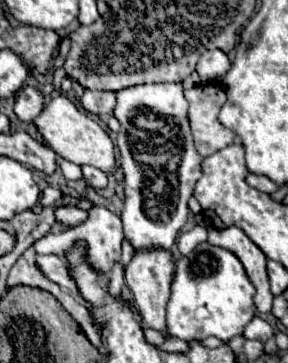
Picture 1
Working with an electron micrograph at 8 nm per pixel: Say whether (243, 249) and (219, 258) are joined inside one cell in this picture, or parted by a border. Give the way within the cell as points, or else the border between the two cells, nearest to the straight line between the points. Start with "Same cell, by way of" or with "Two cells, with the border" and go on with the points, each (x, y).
Two cells, with the border (207, 242), (231, 251), (241, 261), (249, 281), (251, 281), (256, 289), (254, 304), (257, 315)

